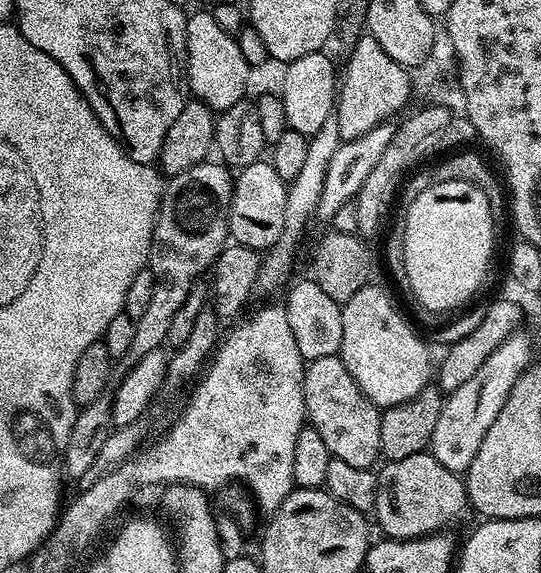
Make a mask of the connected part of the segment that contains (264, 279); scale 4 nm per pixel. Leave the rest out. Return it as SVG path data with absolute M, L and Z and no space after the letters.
M335 117L328 118L318 129L318 133L314 133L309 138L306 161L302 161L302 169L298 169L298 177L294 177L288 183L286 225L282 229L282 237L278 237L278 241L273 247L268 248L260 261L258 287L261 292L263 290L276 291L280 286L283 288L293 278L292 266L296 263L296 246L299 245L300 238L303 237L304 230L308 227L308 222L314 219L316 215L318 201L322 197L322 185L326 181L326 169L330 169L330 157L334 157L334 153L340 147L341 142L338 133L338 121Z

